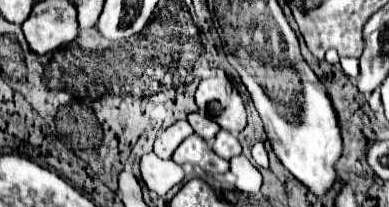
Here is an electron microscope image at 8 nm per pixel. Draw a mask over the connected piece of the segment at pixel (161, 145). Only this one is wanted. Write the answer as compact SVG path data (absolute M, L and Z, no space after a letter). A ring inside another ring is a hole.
M179 120L173 126L169 126L167 130L163 130L157 140L155 140L155 154L161 158L171 158L171 154L175 152L175 148L193 134L193 128L189 126L187 120Z

